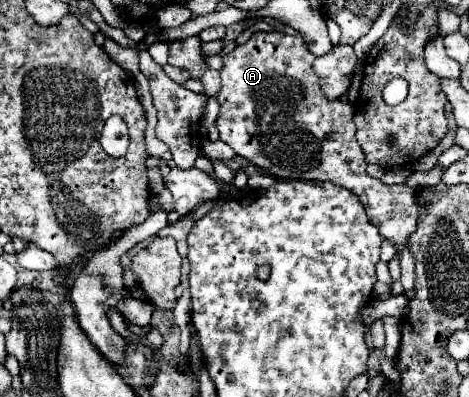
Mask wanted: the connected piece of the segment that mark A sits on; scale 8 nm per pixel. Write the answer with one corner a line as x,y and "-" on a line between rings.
257,31
245,45
235,47
229,55
223,55
221,69
221,89
217,95
219,101
219,117
217,127
221,133
221,141
225,141
239,157
245,157
253,165
261,167
269,175
277,179
299,179
309,183
331,181
339,187
347,187
365,207
367,219
371,225
379,229
379,235
391,241
397,249
401,261
401,285
405,291
413,289
415,283
415,257
407,247
407,241
417,225
417,199
415,191
409,185
385,185
379,179
367,175
367,161
357,143
357,129
353,123
355,109
347,103
329,101
321,87
319,77
311,69
315,55
305,47
303,39
297,35
279,35

